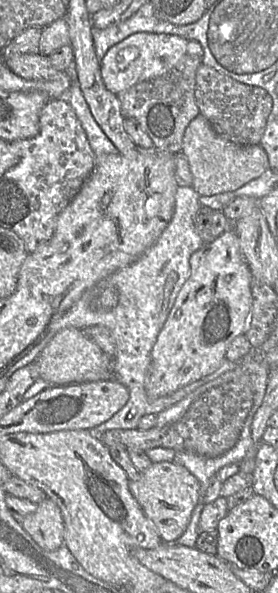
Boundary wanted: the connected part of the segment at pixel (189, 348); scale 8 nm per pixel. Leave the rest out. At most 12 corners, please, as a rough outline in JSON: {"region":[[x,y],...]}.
{"region":[[236,233],[195,251],[151,352],[151,399],[219,368],[252,274]]}

